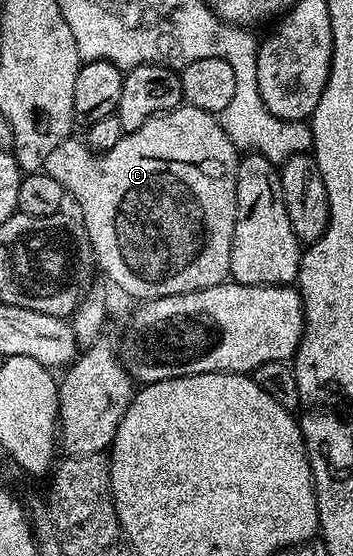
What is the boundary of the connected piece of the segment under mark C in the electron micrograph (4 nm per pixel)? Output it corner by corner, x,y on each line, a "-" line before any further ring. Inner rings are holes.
181,105
172,111
166,111
162,115
156,115
150,121
146,121
138,129
127,132
118,145
109,151
99,153
89,149
83,138
69,137
60,145
50,149
50,157
44,159
42,170
54,181
61,183
69,196
76,198
76,203
82,210
88,211
88,223
86,222
86,234
88,242
92,245
92,254
97,268
104,270
104,275
120,291
133,295
136,301
147,301
158,297
170,297
190,293
198,289
213,287
225,282
229,278
228,266
230,265
230,249
234,241
234,221
236,220
236,164
238,162
238,148
228,140
222,129
219,118
202,109
194,109
187,105

